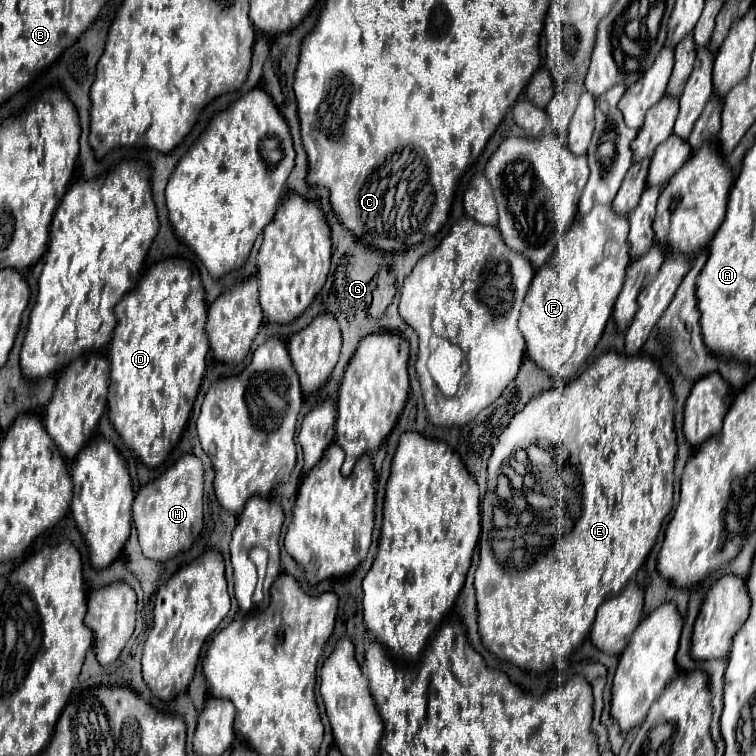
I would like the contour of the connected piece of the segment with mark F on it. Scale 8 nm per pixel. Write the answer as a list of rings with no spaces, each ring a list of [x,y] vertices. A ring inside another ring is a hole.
[[[595,205],[585,217],[577,217],[573,221],[569,233],[565,233],[565,239],[557,247],[555,255],[541,269],[537,269],[531,287],[525,295],[525,303],[521,307],[519,331],[525,337],[527,355],[533,357],[533,361],[553,377],[569,379],[571,373],[575,375],[595,349],[597,341],[601,339],[605,323],[611,317],[615,299],[625,281],[625,269],[631,261],[627,233],[627,215],[615,213],[611,205]]]

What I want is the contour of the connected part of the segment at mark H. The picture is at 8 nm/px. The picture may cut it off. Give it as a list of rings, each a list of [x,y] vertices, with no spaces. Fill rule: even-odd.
[[[185,453],[173,467],[169,467],[161,477],[143,485],[133,501],[133,525],[137,529],[137,539],[143,555],[153,561],[167,561],[179,551],[189,549],[203,529],[203,463],[193,453]]]

